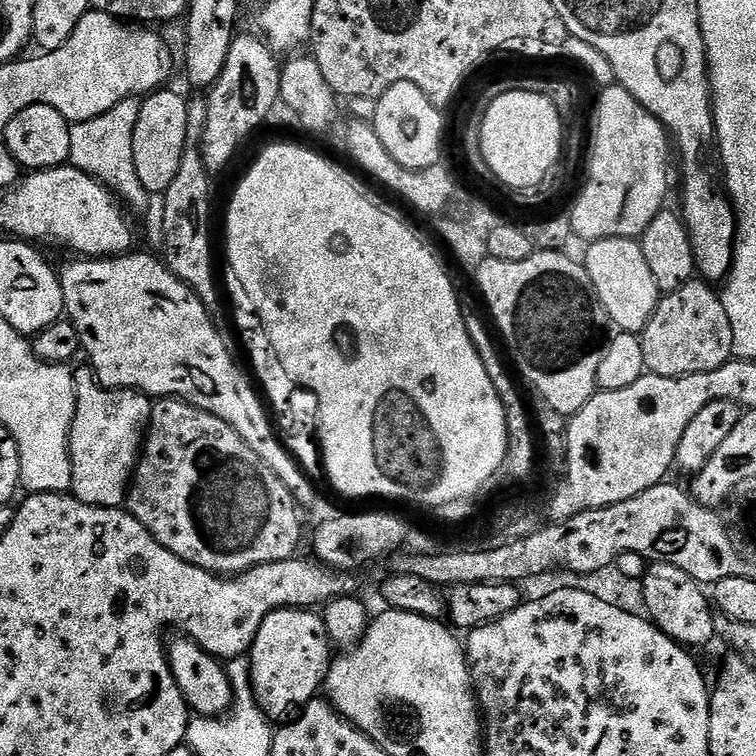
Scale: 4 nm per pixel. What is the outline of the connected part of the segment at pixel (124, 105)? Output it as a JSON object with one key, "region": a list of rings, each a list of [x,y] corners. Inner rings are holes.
{"region":[[[126,99],[96,118],[73,123],[70,130],[70,164],[108,187],[129,209],[144,208],[148,204],[144,232],[150,243],[160,246],[164,242],[162,222],[166,219],[166,198],[162,194],[150,195],[134,170],[134,130],[140,106],[139,99]]]}

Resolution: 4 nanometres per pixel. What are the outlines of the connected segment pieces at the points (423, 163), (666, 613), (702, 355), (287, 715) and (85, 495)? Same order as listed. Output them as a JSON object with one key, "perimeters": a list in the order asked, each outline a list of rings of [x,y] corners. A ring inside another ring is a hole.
{"perimeters":[[[[398,82],[378,97],[374,127],[394,162],[407,168],[430,168],[441,159],[440,139],[444,136],[444,120],[440,116],[443,116],[441,109],[433,106],[418,86]]],[[[649,563],[643,578],[645,604],[644,612],[657,628],[661,628],[671,640],[676,640],[689,650],[697,650],[703,644],[711,642],[718,636],[718,624],[712,621],[714,605],[709,593],[686,570],[678,570],[678,566]]],[[[694,278],[686,282],[686,286],[661,295],[650,322],[646,322],[644,331],[639,333],[644,366],[651,375],[662,378],[682,378],[690,374],[706,374],[710,370],[718,370],[718,366],[727,364],[733,359],[734,330],[730,330],[730,318],[726,314],[721,293],[717,289],[715,292],[712,288],[715,287],[711,283]]],[[[279,608],[271,612],[252,639],[250,649],[252,697],[256,700],[256,707],[261,708],[272,722],[293,719],[307,704],[317,699],[333,658],[334,645],[319,611]]],[[[91,367],[76,368],[76,413],[68,435],[72,463],[71,495],[95,508],[119,508],[128,499],[128,485],[140,459],[153,401],[135,390],[106,388],[96,379]]]]}

